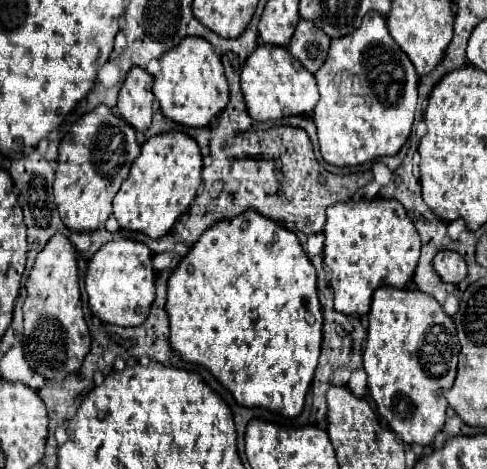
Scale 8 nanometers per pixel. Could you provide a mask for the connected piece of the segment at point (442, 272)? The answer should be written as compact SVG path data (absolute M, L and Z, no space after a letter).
M440 251L438 257L434 257L434 269L442 281L454 283L454 285L464 281L468 275L466 261L462 259L462 255L454 251Z

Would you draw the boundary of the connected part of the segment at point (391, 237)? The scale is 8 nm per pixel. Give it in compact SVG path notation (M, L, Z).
M360 199L346 201L328 207L328 219L324 227L326 245L324 245L324 265L330 269L330 287L334 289L334 307L344 315L366 315L370 311L372 293L378 287L390 285L404 289L412 279L418 257L420 257L420 237L410 221L406 209L396 199Z

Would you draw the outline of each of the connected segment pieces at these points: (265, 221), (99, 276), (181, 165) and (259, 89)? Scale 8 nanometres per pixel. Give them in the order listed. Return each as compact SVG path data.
M248 211L248 225L244 223L244 215L238 215L234 219L224 219L206 229L196 245L188 251L188 255L180 261L180 265L174 269L174 273L168 279L168 303L166 311L170 315L170 345L176 349L184 361L196 363L206 367L236 399L242 407L262 407L268 411L276 411L284 417L298 417L304 407L304 399L310 387L310 381L314 377L314 369L320 357L320 345L322 345L322 307L318 301L318 289L316 289L316 269L306 257L298 237L282 227L280 223L256 213Z
M116 239L98 249L88 261L86 271L86 293L90 311L104 323L120 327L136 327L150 315L154 301L156 273L152 267L152 253L144 243L132 239Z
M164 133L164 135L150 137L142 145L142 153L134 161L128 179L122 183L120 191L114 197L114 217L118 219L120 229L144 233L150 239L160 239L168 235L172 231L172 225L178 221L178 217L186 213L190 203L194 201L200 181L202 181L202 155L192 137L188 137L186 133Z
M258 45L242 67L240 85L248 113L256 121L274 121L288 115L310 115L318 103L314 75L298 63L286 47Z

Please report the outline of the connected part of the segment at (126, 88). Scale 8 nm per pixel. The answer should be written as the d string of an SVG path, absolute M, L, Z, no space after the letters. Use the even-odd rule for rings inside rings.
M134 67L128 71L126 81L122 83L118 95L118 113L128 125L134 125L136 131L146 131L152 123L152 81L154 77L148 75L144 69Z

